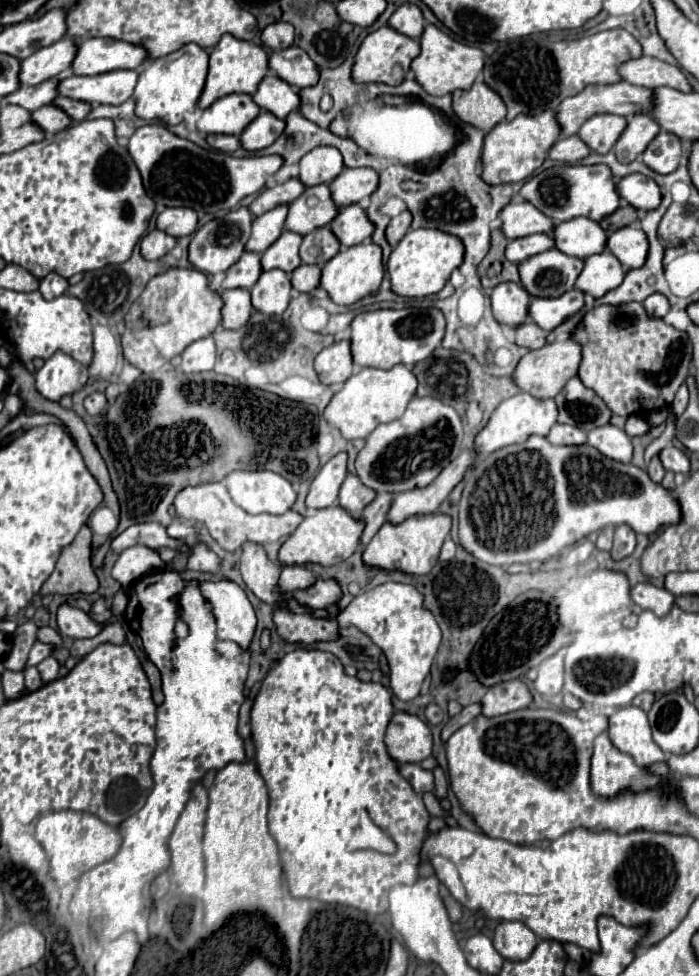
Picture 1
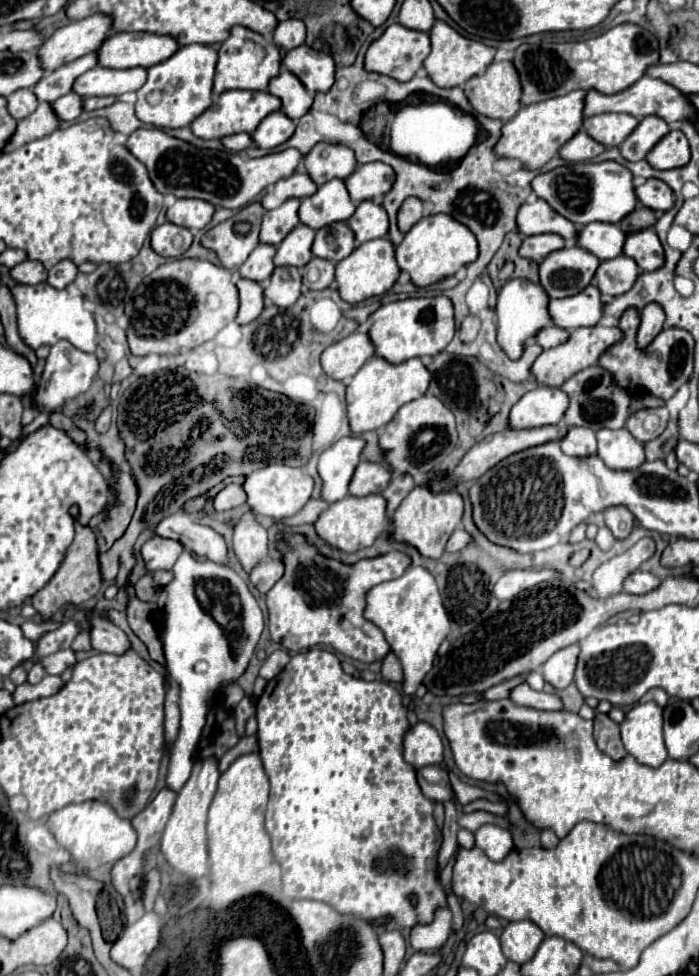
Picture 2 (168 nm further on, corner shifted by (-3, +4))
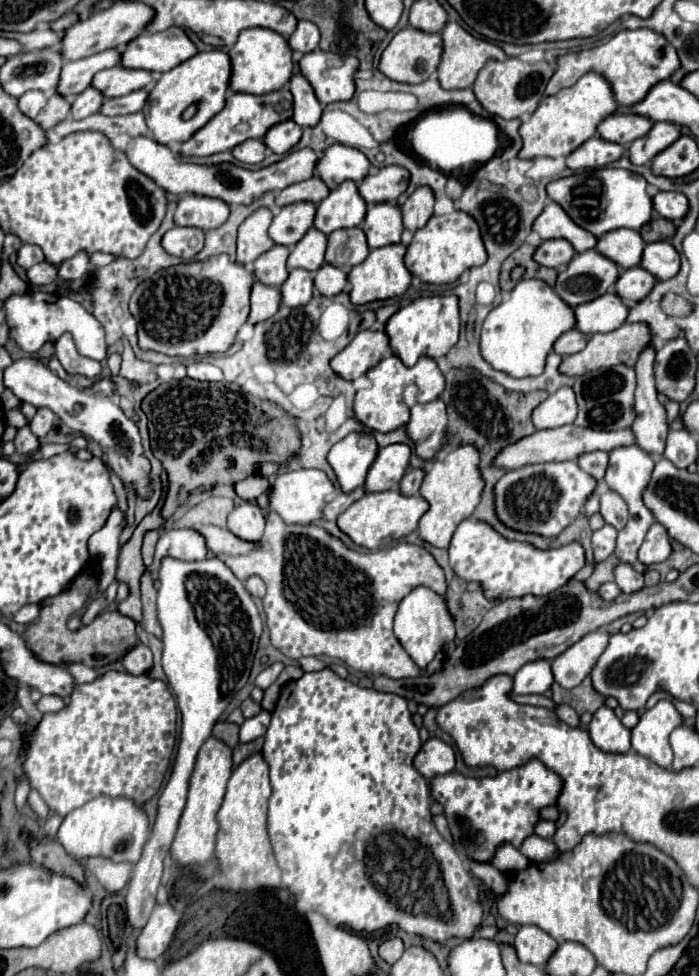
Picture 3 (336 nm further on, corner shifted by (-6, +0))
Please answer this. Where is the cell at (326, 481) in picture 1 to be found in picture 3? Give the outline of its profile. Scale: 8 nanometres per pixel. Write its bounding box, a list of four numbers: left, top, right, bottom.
[329,433,377,493]

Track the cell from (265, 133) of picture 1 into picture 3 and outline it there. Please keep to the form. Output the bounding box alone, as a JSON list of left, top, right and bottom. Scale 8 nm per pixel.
[265,121,301,153]

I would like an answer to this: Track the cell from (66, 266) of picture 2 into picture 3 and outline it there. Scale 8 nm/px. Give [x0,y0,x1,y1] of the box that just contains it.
[59,251,89,281]

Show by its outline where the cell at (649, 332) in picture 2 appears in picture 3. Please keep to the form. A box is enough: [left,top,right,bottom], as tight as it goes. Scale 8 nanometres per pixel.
[631,347,669,455]

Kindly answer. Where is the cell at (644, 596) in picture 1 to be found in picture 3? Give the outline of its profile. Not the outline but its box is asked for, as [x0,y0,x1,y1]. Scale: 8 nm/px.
[613,563,645,593]

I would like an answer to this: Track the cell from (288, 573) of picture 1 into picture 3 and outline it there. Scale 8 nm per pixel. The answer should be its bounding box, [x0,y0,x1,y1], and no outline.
[245,577,265,597]

